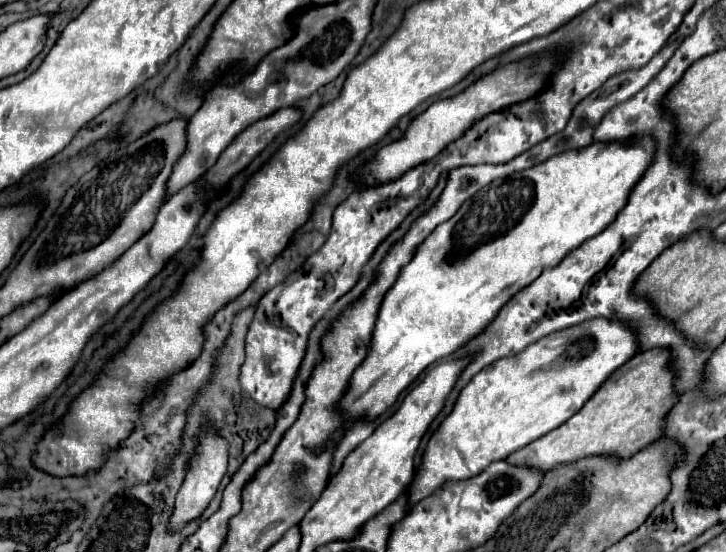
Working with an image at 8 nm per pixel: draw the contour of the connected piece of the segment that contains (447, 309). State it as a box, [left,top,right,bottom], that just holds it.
[341,136,655,420]

